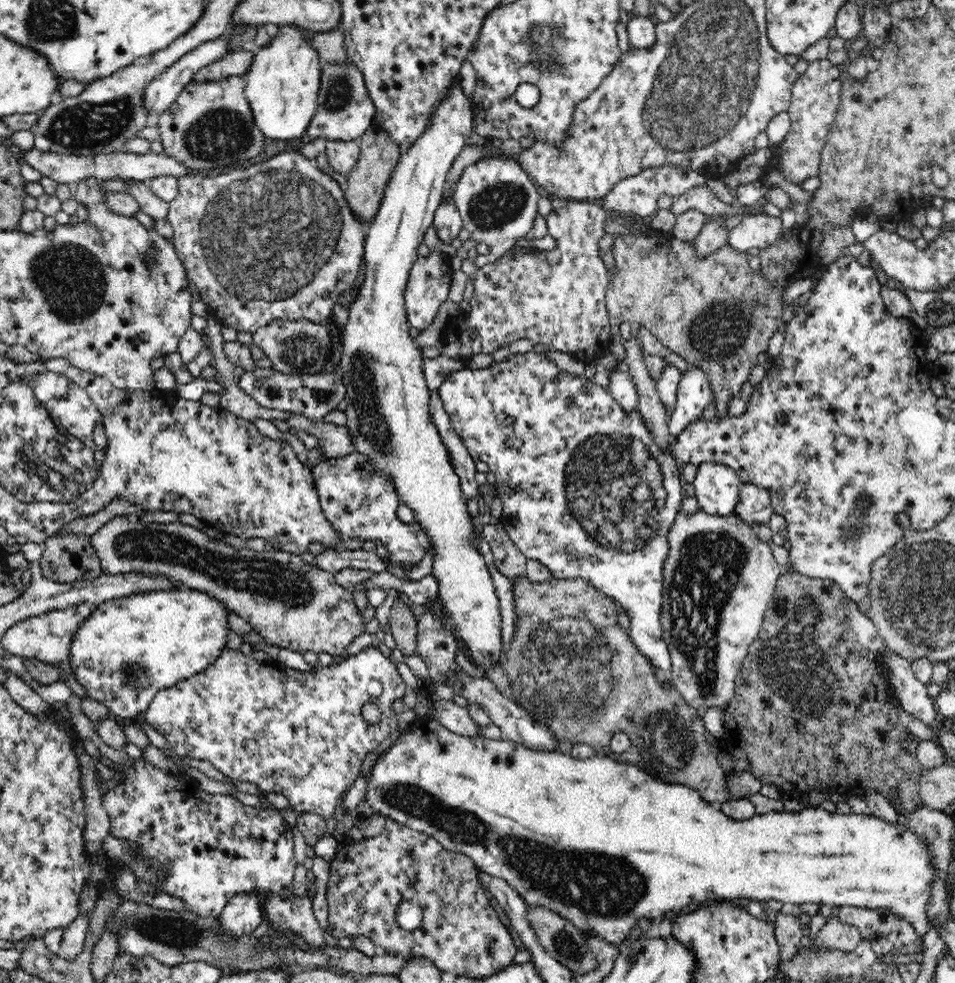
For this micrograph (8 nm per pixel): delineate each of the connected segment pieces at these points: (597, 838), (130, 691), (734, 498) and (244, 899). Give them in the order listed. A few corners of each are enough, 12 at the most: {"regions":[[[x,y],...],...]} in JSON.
{"regions":[[[429,717],[374,813],[585,934],[714,900],[884,908],[902,821],[736,821],[634,764]],[[188,588],[96,605],[66,666],[120,721],[214,664],[226,605]],[[726,465],[697,466],[694,496],[705,513],[730,516],[743,482]],[[256,893],[230,898],[219,914],[221,934],[242,938],[260,926]]]}

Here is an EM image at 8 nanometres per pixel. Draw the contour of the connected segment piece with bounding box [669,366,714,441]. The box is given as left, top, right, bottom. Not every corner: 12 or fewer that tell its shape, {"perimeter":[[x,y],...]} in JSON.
{"perimeter":[[696,366],[679,380],[669,420],[671,441],[700,418],[714,393]]}

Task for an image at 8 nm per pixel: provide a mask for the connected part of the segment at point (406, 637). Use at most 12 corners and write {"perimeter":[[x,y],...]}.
{"perimeter":[[396,600],[389,624],[403,656],[417,653],[418,623],[408,605]]}

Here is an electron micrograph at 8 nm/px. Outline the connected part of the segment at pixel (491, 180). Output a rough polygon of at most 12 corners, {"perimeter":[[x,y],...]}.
{"perimeter":[[514,159],[466,166],[453,196],[492,262],[530,235],[543,193]]}

